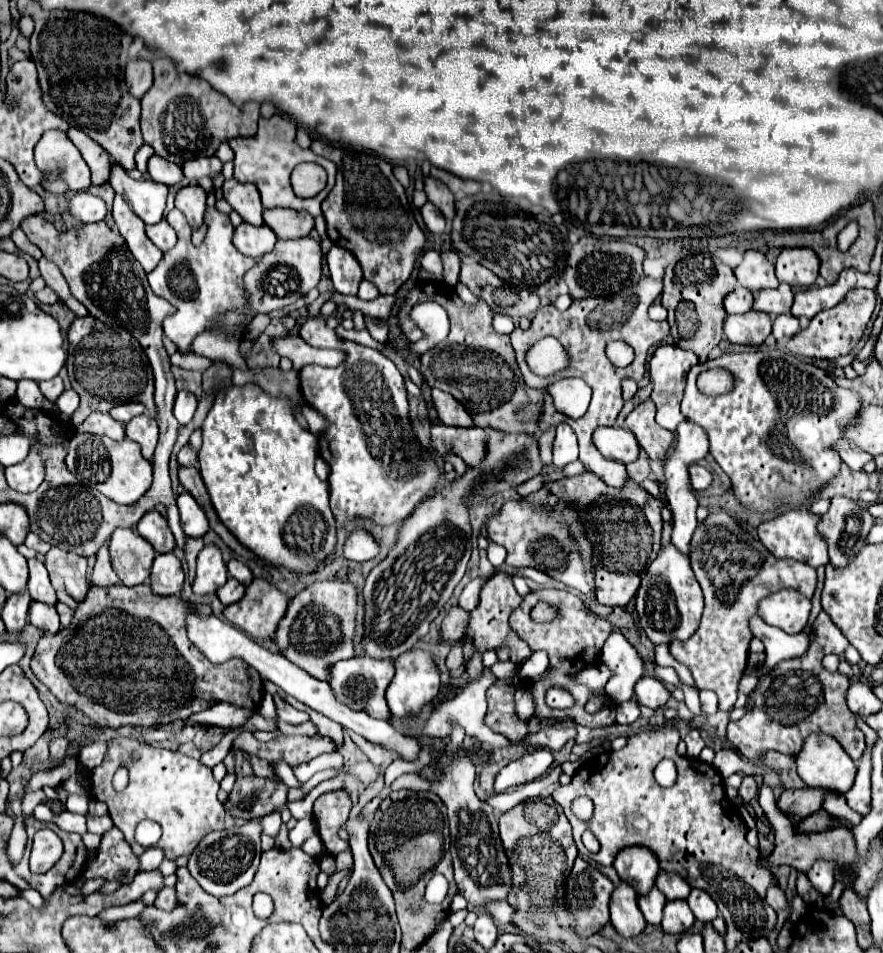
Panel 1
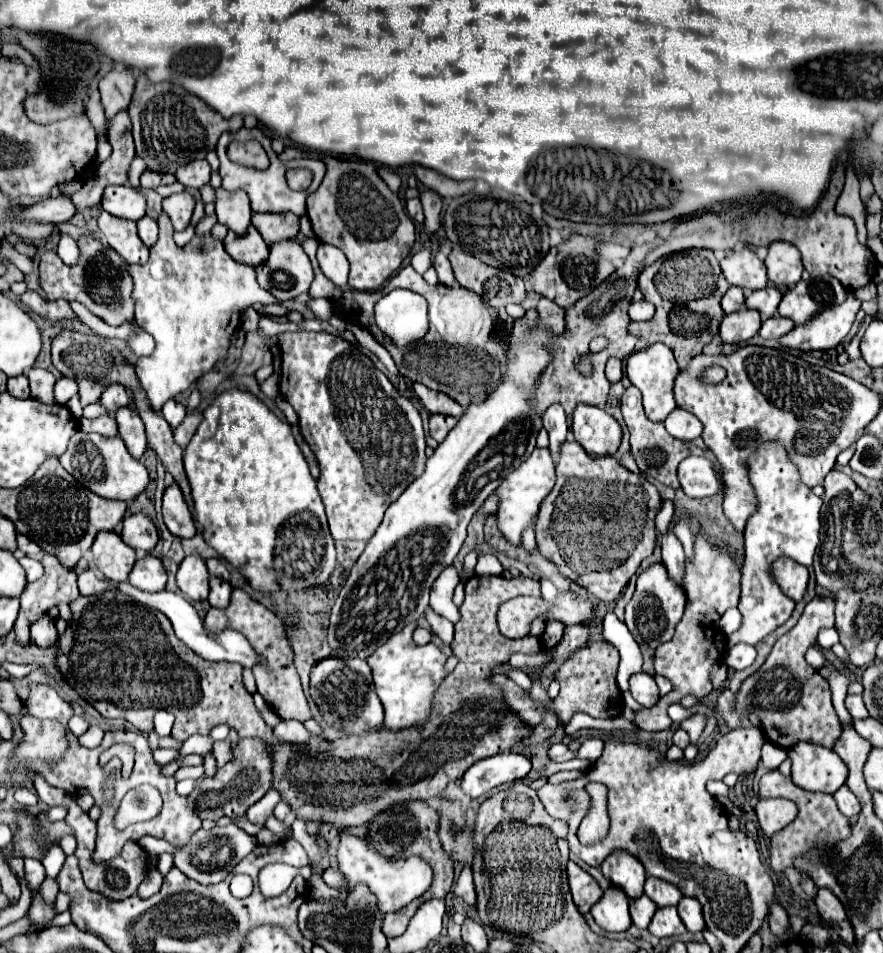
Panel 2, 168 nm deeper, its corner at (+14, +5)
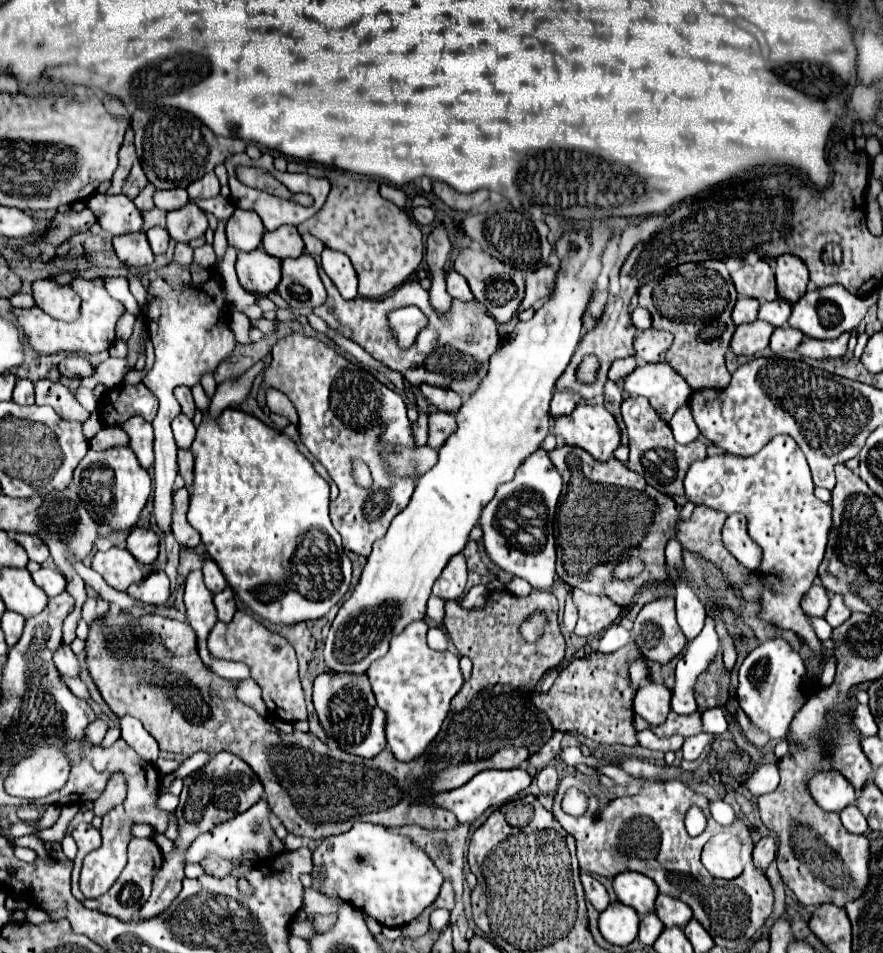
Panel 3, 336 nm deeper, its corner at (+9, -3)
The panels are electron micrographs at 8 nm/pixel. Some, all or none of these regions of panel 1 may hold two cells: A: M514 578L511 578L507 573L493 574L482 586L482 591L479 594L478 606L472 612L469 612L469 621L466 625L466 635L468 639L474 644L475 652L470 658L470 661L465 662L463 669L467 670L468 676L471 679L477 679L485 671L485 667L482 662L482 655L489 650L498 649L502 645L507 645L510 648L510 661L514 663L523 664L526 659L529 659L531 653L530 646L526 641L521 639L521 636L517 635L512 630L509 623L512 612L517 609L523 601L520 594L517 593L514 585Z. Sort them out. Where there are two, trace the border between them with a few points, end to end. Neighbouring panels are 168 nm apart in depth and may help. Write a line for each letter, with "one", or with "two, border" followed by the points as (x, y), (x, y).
A: one

